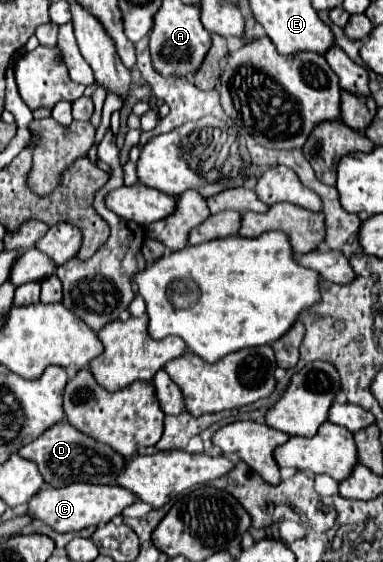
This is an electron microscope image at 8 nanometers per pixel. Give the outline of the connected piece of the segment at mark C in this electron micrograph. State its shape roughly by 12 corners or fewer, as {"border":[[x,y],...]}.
{"border":[[46,485],[26,515],[58,533],[108,523],[136,501],[116,485]]}

